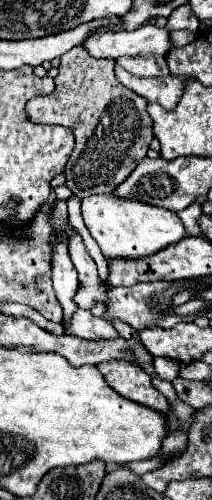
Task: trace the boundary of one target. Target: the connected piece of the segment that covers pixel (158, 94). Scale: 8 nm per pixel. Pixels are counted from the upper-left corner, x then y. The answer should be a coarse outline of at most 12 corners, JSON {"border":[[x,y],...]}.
{"border":[[121,65],[121,85],[147,101],[173,109],[183,91],[183,77],[133,77]]}

